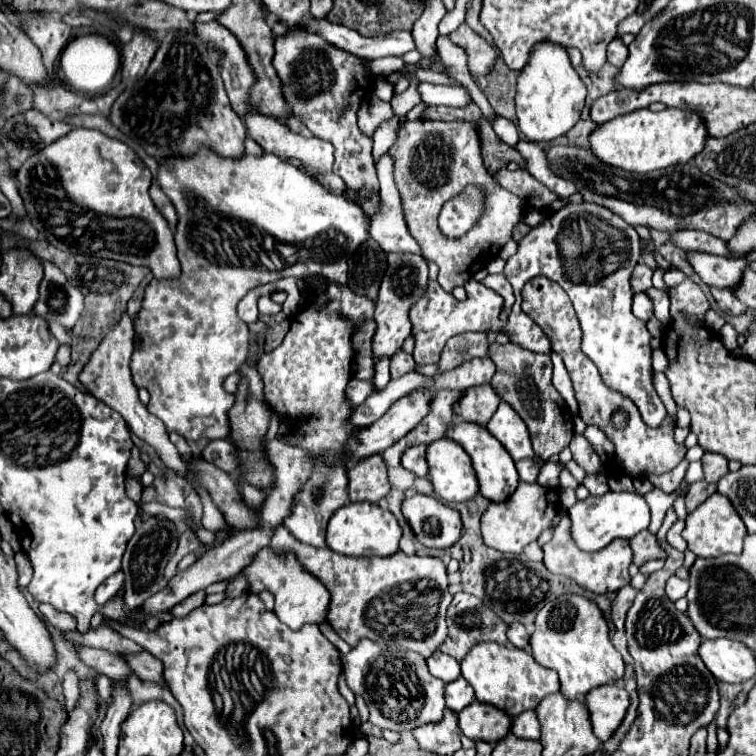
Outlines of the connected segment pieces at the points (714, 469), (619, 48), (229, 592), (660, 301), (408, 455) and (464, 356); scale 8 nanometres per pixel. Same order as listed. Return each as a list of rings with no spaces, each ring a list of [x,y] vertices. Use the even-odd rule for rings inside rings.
[[[706,451],[700,461],[702,461],[702,469],[704,469],[704,479],[708,483],[718,483],[722,479],[722,475],[728,473],[728,459],[724,455]]]
[[[614,39],[610,45],[608,45],[608,63],[612,63],[614,67],[622,67],[624,61],[628,57],[628,49],[626,45],[620,41],[620,39]]]
[[[242,573],[230,579],[228,587],[226,587],[226,597],[238,597],[249,590],[249,585]]]
[[[654,287],[648,289],[646,293],[653,301],[654,315],[656,316],[656,318],[664,326],[668,326],[672,321],[670,315],[671,303],[668,294]]]
[[[416,445],[410,447],[408,451],[404,451],[402,455],[402,465],[404,469],[412,471],[418,477],[426,477],[428,475],[428,463],[426,463],[426,447],[424,445]]]
[[[464,333],[464,335],[456,335],[452,337],[438,361],[438,373],[446,373],[452,371],[456,367],[460,367],[462,363],[474,359],[474,357],[484,357],[488,353],[488,341],[486,335],[480,333]]]

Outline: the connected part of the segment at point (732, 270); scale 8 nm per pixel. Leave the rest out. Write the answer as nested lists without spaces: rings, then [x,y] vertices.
[[[686,251],[686,259],[706,285],[726,287],[726,289],[740,283],[740,275],[748,265],[746,261],[740,261],[740,259],[732,261],[720,255],[710,255],[700,251]]]

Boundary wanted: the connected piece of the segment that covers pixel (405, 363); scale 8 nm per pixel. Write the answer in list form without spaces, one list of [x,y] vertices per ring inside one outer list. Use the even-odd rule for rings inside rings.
[[[398,351],[390,361],[390,377],[398,379],[408,371],[414,371],[414,359],[412,359],[412,355],[408,355],[404,351]]]

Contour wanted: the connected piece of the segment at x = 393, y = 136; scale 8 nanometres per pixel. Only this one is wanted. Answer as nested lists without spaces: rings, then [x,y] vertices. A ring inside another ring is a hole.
[[[393,115],[393,117],[382,123],[375,131],[373,136],[372,155],[375,165],[379,158],[388,151],[397,139],[397,131],[400,123],[405,122],[405,116]]]

